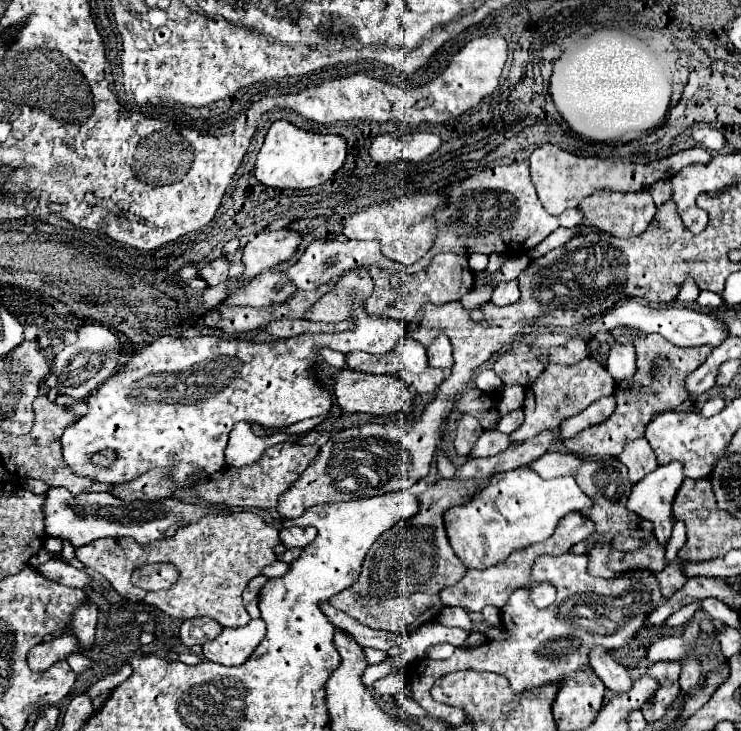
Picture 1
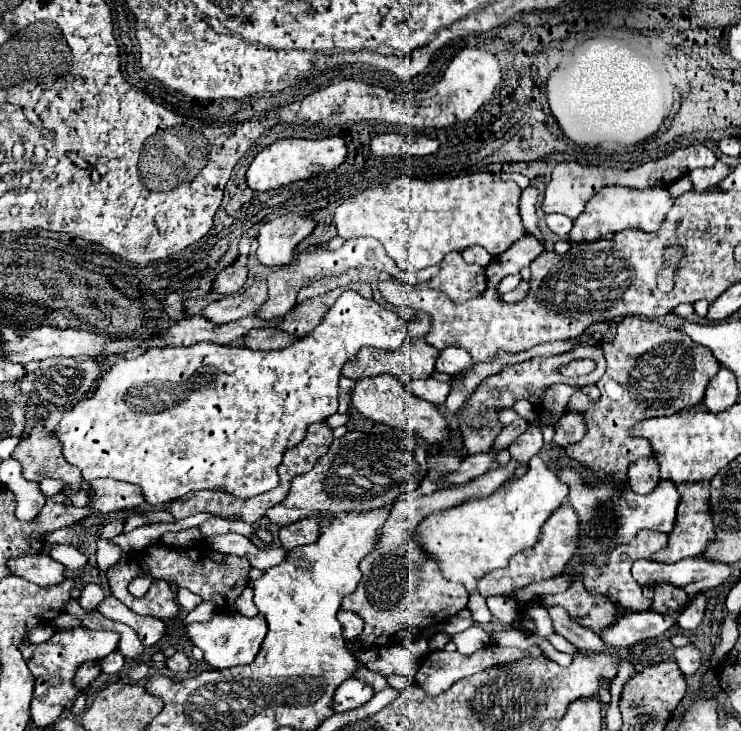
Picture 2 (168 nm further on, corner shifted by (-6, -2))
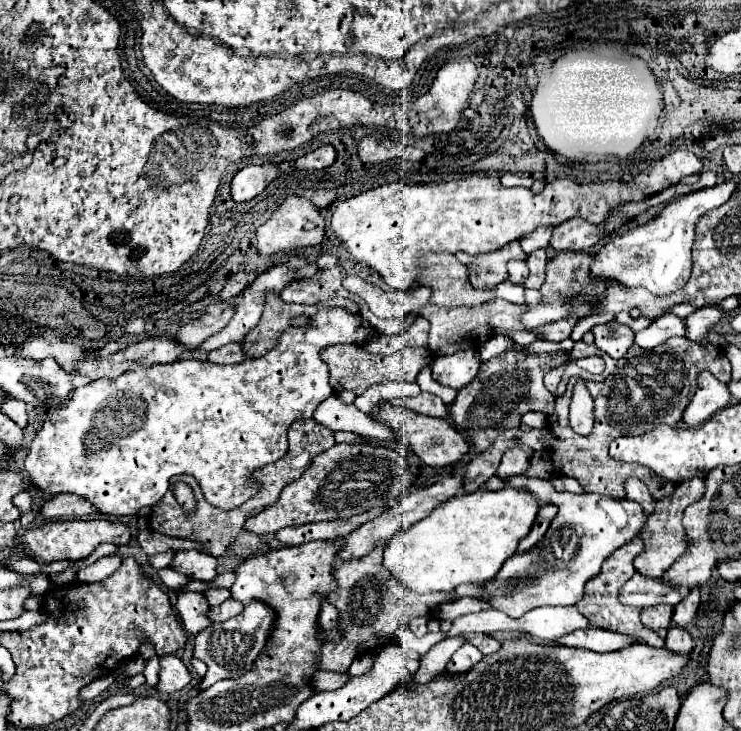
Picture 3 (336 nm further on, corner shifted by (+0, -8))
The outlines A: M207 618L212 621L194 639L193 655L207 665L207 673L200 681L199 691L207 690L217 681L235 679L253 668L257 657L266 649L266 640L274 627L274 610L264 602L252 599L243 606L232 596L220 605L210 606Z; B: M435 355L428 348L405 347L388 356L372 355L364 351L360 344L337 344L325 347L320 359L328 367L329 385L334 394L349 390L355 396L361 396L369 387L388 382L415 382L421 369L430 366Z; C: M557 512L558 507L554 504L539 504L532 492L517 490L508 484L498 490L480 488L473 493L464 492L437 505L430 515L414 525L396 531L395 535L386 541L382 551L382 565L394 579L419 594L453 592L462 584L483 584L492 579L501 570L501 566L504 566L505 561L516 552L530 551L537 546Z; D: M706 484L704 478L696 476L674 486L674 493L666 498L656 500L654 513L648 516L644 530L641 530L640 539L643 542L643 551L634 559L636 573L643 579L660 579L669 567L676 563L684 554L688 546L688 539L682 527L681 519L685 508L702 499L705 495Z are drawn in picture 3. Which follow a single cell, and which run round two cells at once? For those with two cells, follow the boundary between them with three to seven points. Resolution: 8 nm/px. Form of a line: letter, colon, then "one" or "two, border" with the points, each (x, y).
A: two, border (244, 606), (243, 610), (238, 614), (222, 621), (212, 622)
B: one
C: two, border (540, 504), (530, 531), (517, 545), (518, 551)
D: one

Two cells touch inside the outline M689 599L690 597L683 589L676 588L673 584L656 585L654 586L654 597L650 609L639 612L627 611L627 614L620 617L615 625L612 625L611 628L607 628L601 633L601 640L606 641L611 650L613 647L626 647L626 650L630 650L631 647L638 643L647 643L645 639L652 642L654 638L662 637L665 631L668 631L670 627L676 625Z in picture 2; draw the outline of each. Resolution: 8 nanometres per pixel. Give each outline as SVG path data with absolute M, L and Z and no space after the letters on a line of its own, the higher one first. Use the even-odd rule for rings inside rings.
M659 584L654 586L654 597L650 609L658 613L671 613L685 607L690 597L681 588L673 584Z
M684 607L671 613L658 613L653 609L630 612L620 617L619 621L601 633L601 640L606 641L609 649L613 647L631 647L638 643L652 642L654 638L662 637L665 631L676 625Z

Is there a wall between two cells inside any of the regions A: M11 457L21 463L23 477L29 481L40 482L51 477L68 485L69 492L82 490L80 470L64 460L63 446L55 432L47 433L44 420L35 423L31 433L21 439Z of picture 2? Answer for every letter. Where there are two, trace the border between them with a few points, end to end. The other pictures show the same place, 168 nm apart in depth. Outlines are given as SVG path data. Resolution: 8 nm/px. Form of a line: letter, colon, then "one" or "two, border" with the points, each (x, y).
A: one

